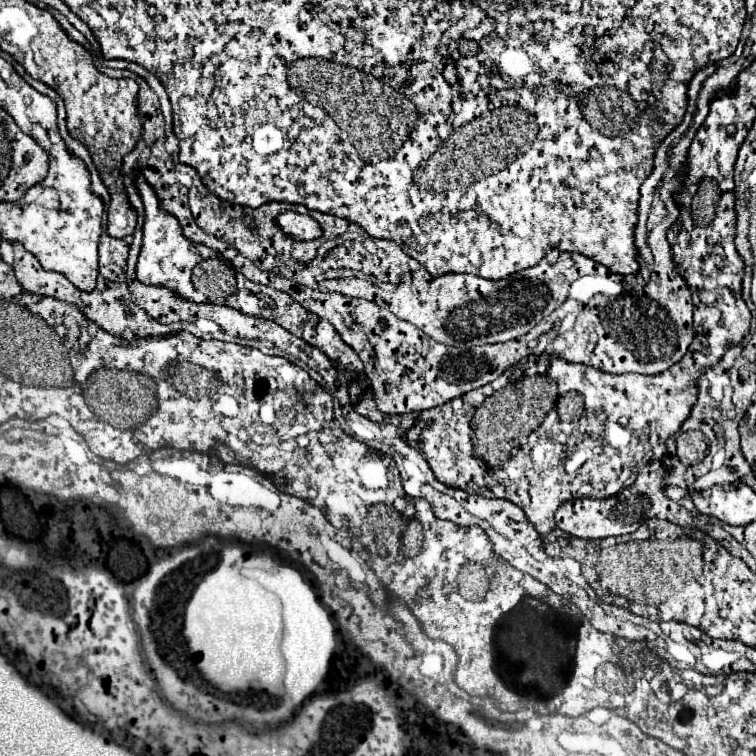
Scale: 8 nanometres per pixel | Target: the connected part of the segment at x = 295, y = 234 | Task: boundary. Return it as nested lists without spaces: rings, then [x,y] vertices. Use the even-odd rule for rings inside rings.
[[[298,212],[280,214],[278,224],[282,226],[282,230],[286,234],[290,234],[292,238],[298,238],[298,240],[314,240],[322,234],[322,228],[318,226],[316,220],[312,220],[310,216],[298,214]]]

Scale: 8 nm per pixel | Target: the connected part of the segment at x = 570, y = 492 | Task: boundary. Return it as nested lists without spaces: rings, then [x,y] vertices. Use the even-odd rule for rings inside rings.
[[[678,220],[668,230],[668,242],[678,272],[694,290],[694,330],[698,338],[690,344],[686,356],[662,374],[642,375],[609,374],[584,364],[568,364],[564,358],[544,352],[536,358],[548,358],[548,366],[552,362],[552,368],[548,368],[544,376],[548,376],[548,382],[556,382],[558,412],[556,408],[548,410],[546,416],[542,416],[542,422],[538,422],[538,430],[530,430],[526,442],[520,442],[516,456],[504,464],[490,468],[482,458],[474,458],[478,474],[486,474],[486,478],[494,482],[498,494],[502,494],[502,490],[510,492],[512,488],[522,488],[520,508],[542,536],[554,530],[554,512],[562,502],[586,496],[612,496],[608,486],[616,484],[620,490],[630,486],[650,450],[660,450],[662,458],[666,452],[666,440],[682,428],[698,400],[700,374],[718,364],[726,350],[740,344],[750,330],[752,314],[742,300],[744,260],[736,246],[728,244],[728,240],[722,242],[722,236],[704,236],[700,230],[694,234],[694,220]],[[568,394],[574,400],[570,420],[566,420],[564,400]],[[652,428],[658,436],[658,446],[650,446]],[[574,450],[578,450],[578,468],[576,472],[568,472],[566,464]],[[624,470],[630,470],[630,478],[618,484]]]

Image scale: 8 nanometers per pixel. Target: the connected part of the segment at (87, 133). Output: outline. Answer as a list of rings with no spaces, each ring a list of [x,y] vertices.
[[[22,2],[22,48],[12,44],[8,54],[12,54],[34,80],[48,84],[62,96],[66,104],[68,132],[74,140],[88,148],[92,162],[110,192],[112,200],[108,206],[108,234],[112,238],[130,236],[136,228],[136,212],[128,204],[118,168],[122,166],[126,150],[130,150],[130,146],[134,146],[134,142],[140,138],[136,108],[138,84],[126,78],[114,80],[98,72],[88,50],[70,40],[48,10],[40,10],[30,2]]]

